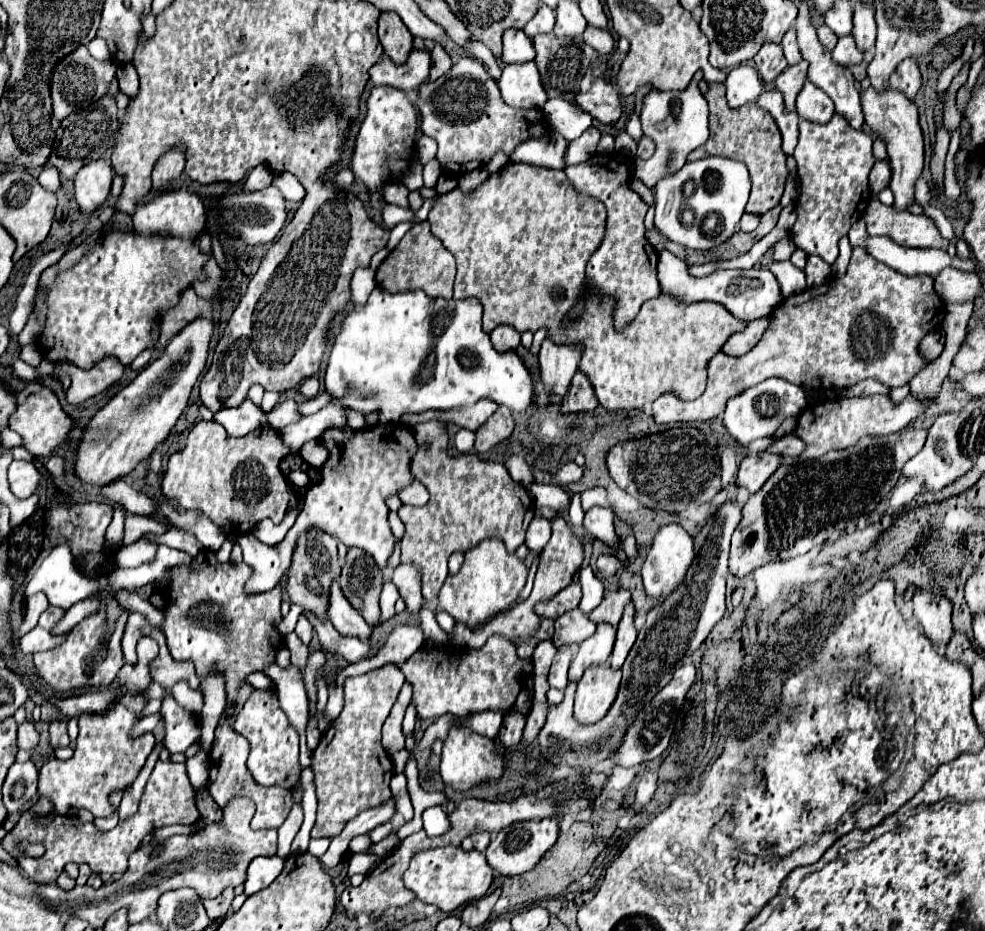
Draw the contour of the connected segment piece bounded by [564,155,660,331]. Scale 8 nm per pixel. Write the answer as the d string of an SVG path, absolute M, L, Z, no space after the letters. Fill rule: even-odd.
M594 155L586 163L566 167L564 171L570 183L574 185L576 193L602 201L608 211L604 241L598 247L598 251L590 257L586 267L584 297L574 305L574 311L568 315L568 321L576 321L576 317L582 315L582 311L586 309L584 299L586 295L590 295L590 291L594 291L600 293L602 297L614 299L612 319L614 319L614 327L622 331L638 315L642 303L656 299L660 295L660 283L656 279L658 253L646 241L646 229L644 229L644 215L648 211L648 205L634 189L630 189L632 165L630 161L624 161L618 155Z

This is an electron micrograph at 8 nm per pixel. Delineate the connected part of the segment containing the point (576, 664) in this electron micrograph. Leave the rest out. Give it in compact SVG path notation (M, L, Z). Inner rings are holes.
M600 623L596 633L588 639L584 639L578 645L578 653L570 663L570 671L568 671L568 679L572 683L578 683L580 677L584 675L584 671L592 665L602 665L608 661L610 653L612 653L612 645L614 645L614 637L616 637L616 629L610 623Z

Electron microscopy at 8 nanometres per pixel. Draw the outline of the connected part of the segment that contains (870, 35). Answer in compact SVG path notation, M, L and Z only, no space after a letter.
M866 3L854 5L854 31L852 37L862 53L874 49L876 43L876 21L874 21L874 7Z

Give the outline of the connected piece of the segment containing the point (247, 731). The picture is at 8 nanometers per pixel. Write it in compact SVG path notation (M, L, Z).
M272 689L268 691L254 691L250 699L246 701L244 709L238 713L234 729L248 737L252 743L252 753L248 759L248 769L252 771L252 777L256 783L262 785L276 785L276 787L286 787L294 789L300 771L298 771L298 733L296 729L288 723L288 717L278 705L276 693Z

